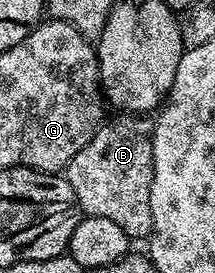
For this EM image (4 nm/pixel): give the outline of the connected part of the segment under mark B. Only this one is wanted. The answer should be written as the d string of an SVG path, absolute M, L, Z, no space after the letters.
M130 112L115 117L119 118L113 119L112 122L110 120L104 121L100 125L98 132L89 140L89 144L85 144L85 148L81 148L81 152L77 152L77 156L73 156L73 160L67 165L65 177L68 184L73 188L73 192L79 201L79 209L84 215L105 216L105 220L113 220L113 224L117 224L121 228L121 232L125 232L128 238L132 240L138 240L138 238L147 240L150 239L153 230L153 212L149 208L149 192L153 184L153 140L151 139L153 126L150 121L146 122L148 120L146 117L136 116Z

